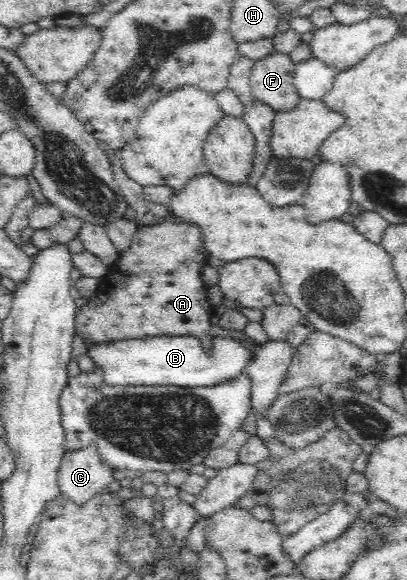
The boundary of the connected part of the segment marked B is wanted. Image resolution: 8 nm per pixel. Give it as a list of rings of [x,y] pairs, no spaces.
[[[193,335],[155,336],[143,339],[113,341],[99,345],[87,345],[87,357],[96,363],[98,371],[103,373],[103,380],[108,386],[179,386],[180,388],[196,388],[225,383],[243,375],[245,367],[254,359],[258,349],[250,349],[246,343],[231,337],[215,337],[213,349],[204,351],[201,341]]]

